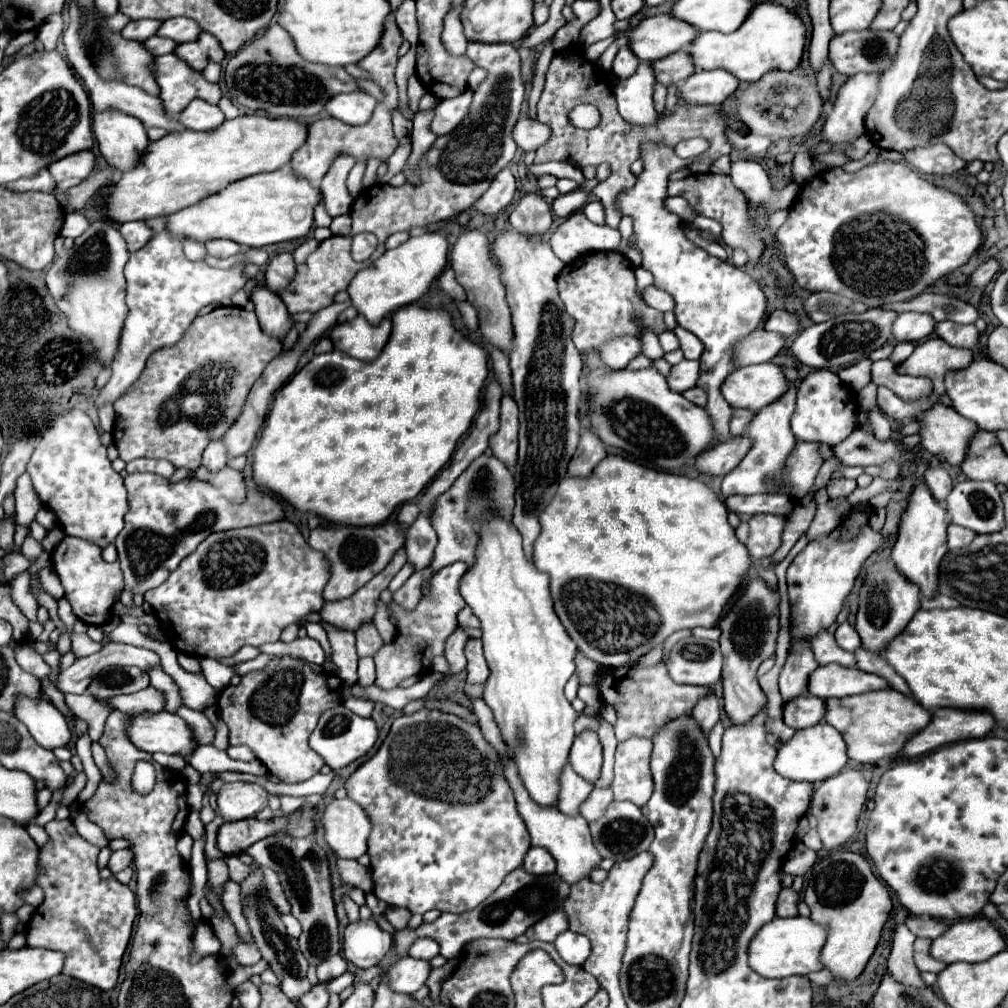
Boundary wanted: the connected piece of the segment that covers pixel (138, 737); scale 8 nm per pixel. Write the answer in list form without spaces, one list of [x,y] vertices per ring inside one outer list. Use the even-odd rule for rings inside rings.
[[[140,713],[128,727],[132,743],[146,753],[168,753],[190,757],[198,747],[192,727],[176,713]]]

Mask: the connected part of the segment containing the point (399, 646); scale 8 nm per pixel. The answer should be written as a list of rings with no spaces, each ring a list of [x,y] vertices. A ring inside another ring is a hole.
[[[462,561],[440,569],[430,581],[430,587],[432,587],[430,595],[422,597],[422,601],[418,603],[414,613],[398,609],[396,603],[392,603],[392,611],[398,619],[398,637],[392,643],[382,645],[382,649],[374,657],[376,687],[380,687],[384,691],[396,689],[396,687],[400,687],[400,681],[422,675],[424,671],[430,671],[432,659],[436,655],[444,655],[444,641],[458,627],[456,613],[466,605],[458,593],[458,581],[466,569],[468,567]]]

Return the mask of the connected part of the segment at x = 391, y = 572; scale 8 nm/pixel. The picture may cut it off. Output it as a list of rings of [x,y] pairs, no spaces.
[[[398,549],[386,569],[378,573],[372,581],[368,581],[362,589],[358,589],[354,595],[342,601],[324,601],[320,609],[322,621],[344,631],[356,631],[360,625],[372,621],[380,593],[388,587],[388,583],[394,579],[394,575],[402,569],[404,563],[406,553],[404,549]]]

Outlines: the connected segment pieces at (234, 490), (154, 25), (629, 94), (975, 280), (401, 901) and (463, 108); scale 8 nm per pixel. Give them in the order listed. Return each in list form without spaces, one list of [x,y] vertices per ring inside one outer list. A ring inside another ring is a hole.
[[[200,467],[196,473],[194,473],[198,479],[210,479],[212,485],[224,495],[228,497],[228,501],[244,501],[246,499],[246,485],[242,481],[242,473],[240,471],[234,471],[230,467],[224,467],[220,473],[210,473]]]
[[[138,19],[138,21],[130,21],[120,35],[124,39],[132,39],[132,41],[146,41],[148,37],[152,37],[156,33],[156,29],[160,27],[160,21],[152,21],[152,19]]]
[[[642,61],[632,77],[618,81],[614,95],[618,101],[620,115],[634,125],[656,123],[658,113],[652,105],[652,87],[654,87],[654,69],[650,61]]]
[[[990,259],[990,261],[982,263],[982,265],[970,275],[968,285],[970,285],[970,287],[978,287],[978,289],[984,289],[984,287],[988,285],[988,281],[994,277],[996,271],[998,271],[998,261],[996,261],[996,259]]]
[[[438,709],[398,717],[380,749],[346,779],[344,789],[372,821],[368,855],[374,895],[386,905],[404,907],[410,913],[424,915],[438,909],[458,915],[474,909],[500,887],[510,871],[522,865],[530,849],[530,835],[516,811],[498,751],[484,739],[476,723]]]
[[[466,91],[460,97],[456,97],[454,101],[440,101],[436,107],[434,121],[432,121],[432,131],[436,135],[446,135],[452,129],[456,129],[468,115],[472,95],[474,95],[472,91]]]

